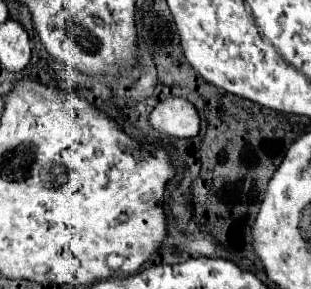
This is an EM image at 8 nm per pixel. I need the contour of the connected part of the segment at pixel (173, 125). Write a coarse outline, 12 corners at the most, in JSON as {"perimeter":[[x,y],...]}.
{"perimeter":[[167,98],[149,116],[155,132],[199,134],[199,114],[183,98]]}

